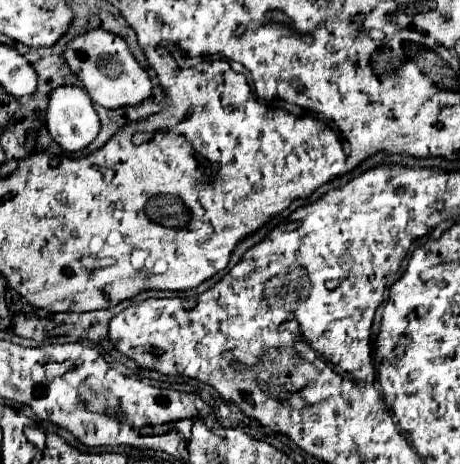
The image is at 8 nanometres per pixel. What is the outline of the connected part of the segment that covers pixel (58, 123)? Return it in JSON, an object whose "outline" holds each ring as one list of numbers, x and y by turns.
{"outline":[[66,85,66,87,58,87,56,91,50,93,50,103,48,103,48,111,46,111,46,119,48,119,48,131,52,135,52,139,64,149,64,151,82,151,86,149,100,133,100,117,92,105,92,99,86,95,86,91,82,87,76,85]]}

